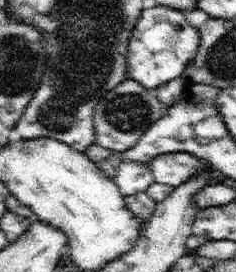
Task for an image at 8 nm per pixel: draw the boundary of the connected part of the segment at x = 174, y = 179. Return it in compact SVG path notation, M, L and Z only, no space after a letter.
M178 151L159 154L148 165L153 171L155 182L175 187L187 182L193 174L201 171L205 162L193 154Z

